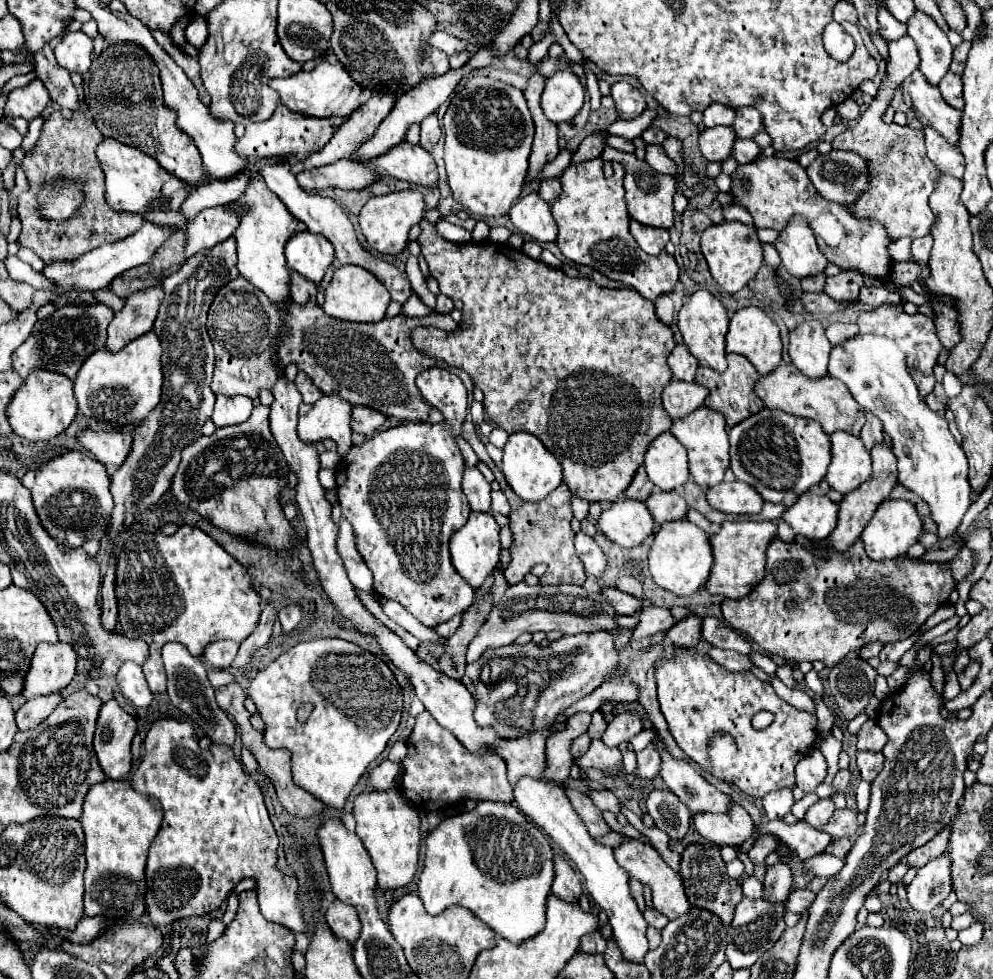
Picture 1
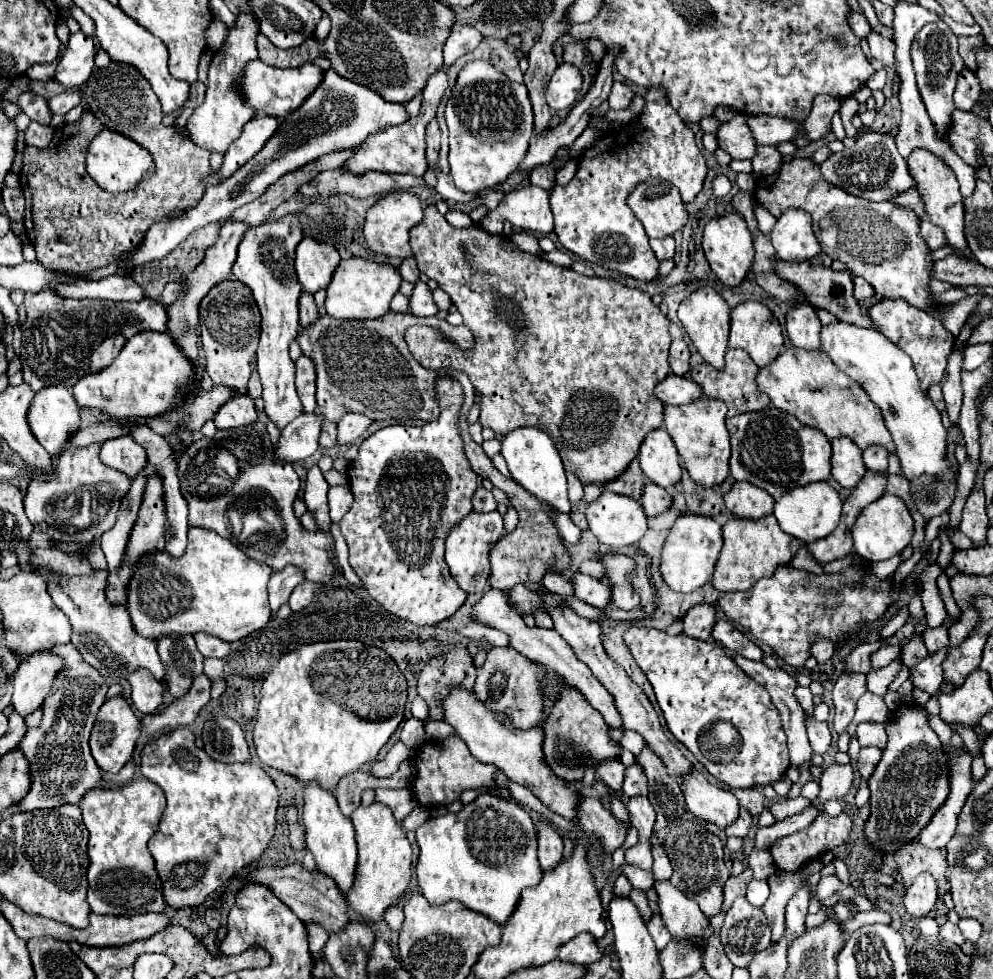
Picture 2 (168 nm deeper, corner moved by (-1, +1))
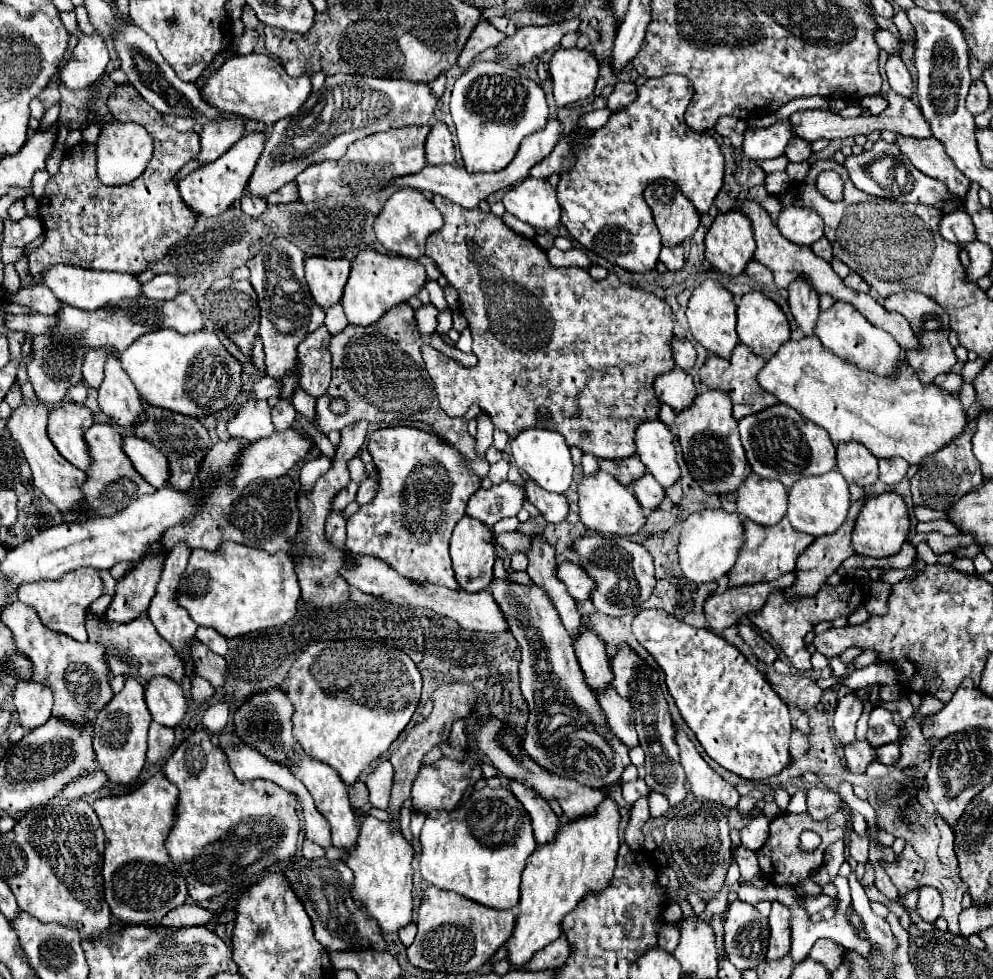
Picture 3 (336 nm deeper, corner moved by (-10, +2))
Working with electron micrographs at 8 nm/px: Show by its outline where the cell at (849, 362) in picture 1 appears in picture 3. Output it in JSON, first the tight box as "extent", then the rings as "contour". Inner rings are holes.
{"extent":[813,301,901,375],"contour":[[[835,301],[827,311],[819,313],[813,333],[827,349],[835,351],[835,355],[849,359],[851,363],[861,365],[865,369],[877,371],[879,375],[889,375],[895,369],[895,365],[901,361],[901,349],[897,347],[895,339],[891,339],[887,331],[873,327],[853,305],[843,301]]]}

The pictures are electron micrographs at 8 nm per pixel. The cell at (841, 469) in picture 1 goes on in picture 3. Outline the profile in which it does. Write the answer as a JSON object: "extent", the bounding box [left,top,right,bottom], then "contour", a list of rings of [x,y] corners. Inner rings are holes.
{"extent":[837,443,877,487],"contour":[[[861,443],[837,445],[837,469],[847,483],[869,487],[877,481],[877,459]]]}

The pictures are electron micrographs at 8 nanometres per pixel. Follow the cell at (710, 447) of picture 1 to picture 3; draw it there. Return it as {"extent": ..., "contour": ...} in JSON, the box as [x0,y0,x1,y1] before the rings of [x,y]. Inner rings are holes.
{"extent":[659,389,751,495],"contour":[[[707,389],[697,395],[693,405],[675,413],[671,407],[661,405],[659,421],[677,429],[679,445],[683,451],[683,459],[699,487],[705,493],[727,495],[735,493],[739,485],[751,475],[751,465],[745,457],[745,449],[741,445],[737,419],[731,413],[731,399],[727,393],[719,389]]]}

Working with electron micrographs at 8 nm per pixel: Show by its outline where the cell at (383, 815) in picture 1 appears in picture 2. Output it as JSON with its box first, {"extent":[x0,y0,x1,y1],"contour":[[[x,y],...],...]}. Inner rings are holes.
{"extent":[348,802,426,920],"contour":[[[374,802],[370,806],[356,808],[350,820],[354,824],[358,842],[358,880],[354,882],[348,900],[362,918],[380,920],[384,918],[384,910],[388,906],[398,904],[400,894],[412,880],[412,846],[406,832],[416,830],[426,820],[426,810],[416,806],[414,812],[404,818],[404,822],[398,822],[388,806]]]}

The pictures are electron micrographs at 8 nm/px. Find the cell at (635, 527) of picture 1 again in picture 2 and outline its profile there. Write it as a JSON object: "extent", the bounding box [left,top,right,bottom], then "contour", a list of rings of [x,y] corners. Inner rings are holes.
{"extent":[586,490,648,550],"contour":[[[608,490],[596,502],[588,504],[586,520],[592,534],[614,550],[636,544],[648,528],[640,502]]]}

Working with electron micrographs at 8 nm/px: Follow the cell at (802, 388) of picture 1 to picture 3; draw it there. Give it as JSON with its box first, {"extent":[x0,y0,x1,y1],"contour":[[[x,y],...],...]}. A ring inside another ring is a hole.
{"extent":[757,335,967,465],"contour":[[[813,335],[799,341],[789,339],[787,343],[783,343],[781,349],[759,371],[757,381],[781,403],[793,407],[799,415],[823,427],[835,445],[857,441],[863,443],[877,459],[903,457],[909,465],[917,465],[925,455],[943,449],[951,439],[967,429],[967,411],[961,405],[959,397],[937,387],[935,383],[921,383],[907,361],[901,361],[891,375],[881,377],[873,371],[865,371],[837,357],[835,353],[825,349],[823,343],[819,343],[819,339],[815,339]]]}

